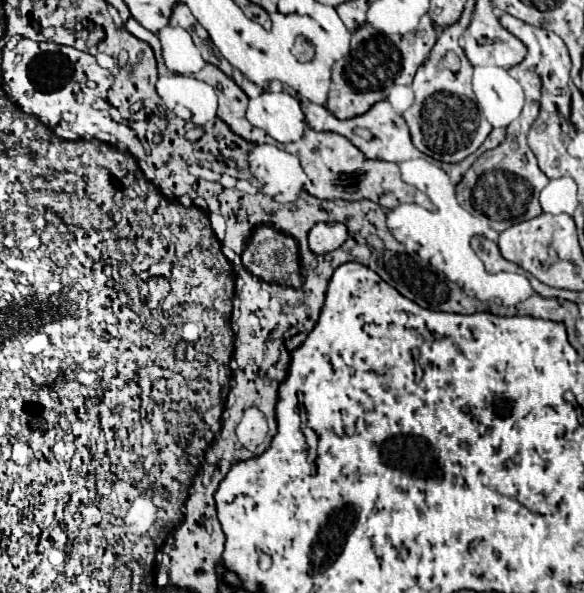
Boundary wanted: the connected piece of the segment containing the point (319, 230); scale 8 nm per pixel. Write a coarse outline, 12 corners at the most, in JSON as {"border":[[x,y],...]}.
{"border":[[318,222],[308,232],[314,254],[328,254],[348,238],[344,224]]}

